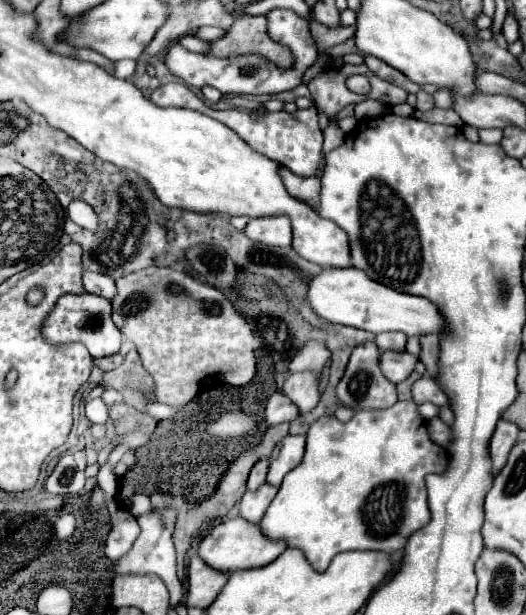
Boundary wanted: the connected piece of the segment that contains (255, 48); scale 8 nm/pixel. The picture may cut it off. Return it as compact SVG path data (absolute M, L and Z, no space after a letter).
M241 16L229 28L229 32L211 44L213 56L233 56L233 54L261 54L273 60L277 66L289 66L293 62L289 50L273 40L267 34L267 16Z

